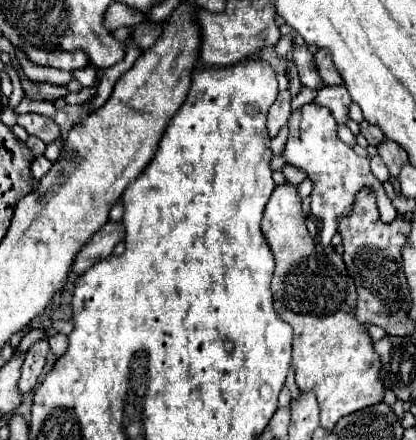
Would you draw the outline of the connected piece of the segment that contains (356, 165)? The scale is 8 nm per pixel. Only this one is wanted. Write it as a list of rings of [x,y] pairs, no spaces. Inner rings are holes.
[[[309,103],[291,113],[289,139],[283,149],[283,155],[285,155],[287,163],[305,169],[307,177],[313,181],[311,213],[323,219],[323,231],[321,231],[321,239],[319,239],[323,245],[331,243],[333,235],[337,233],[337,221],[351,213],[355,195],[365,187],[369,187],[375,193],[377,209],[381,213],[383,223],[391,223],[397,217],[397,211],[395,211],[391,199],[385,195],[381,181],[377,181],[377,177],[371,173],[369,159],[359,157],[349,145],[345,145],[337,137],[337,123],[335,123],[331,111],[327,111],[327,107]]]

